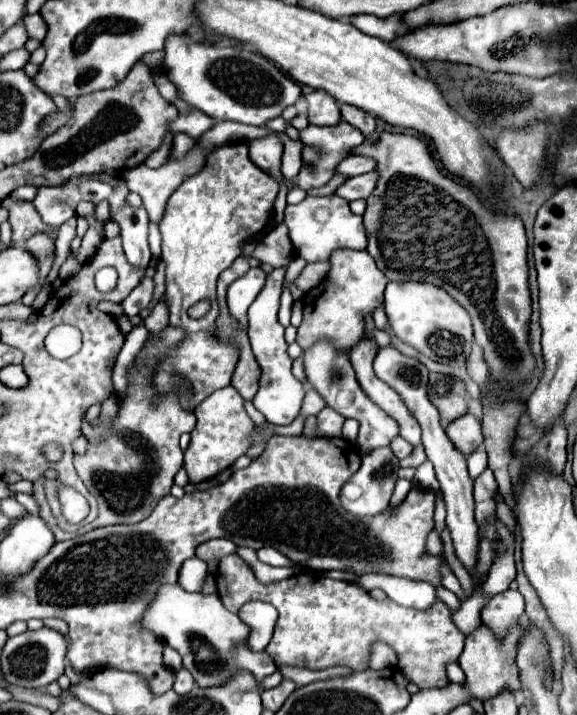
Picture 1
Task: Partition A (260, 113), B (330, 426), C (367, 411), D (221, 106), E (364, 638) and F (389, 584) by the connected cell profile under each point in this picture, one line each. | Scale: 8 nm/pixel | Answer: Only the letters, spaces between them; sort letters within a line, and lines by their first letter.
A D
B
C
E
F

